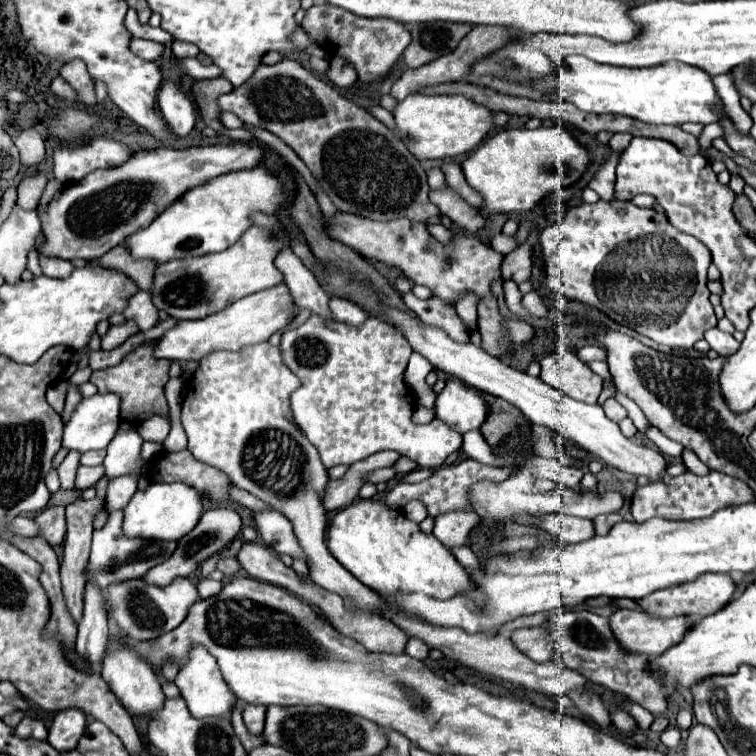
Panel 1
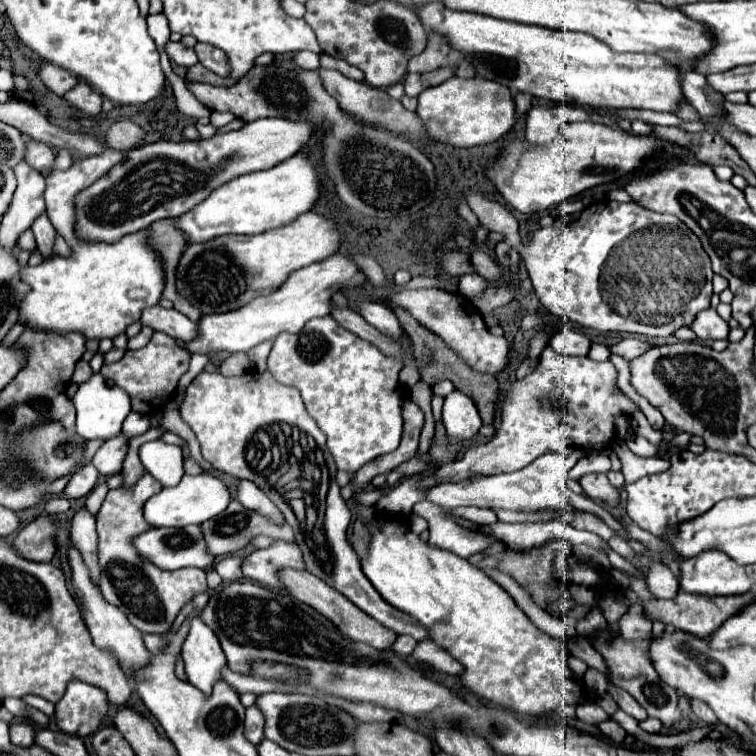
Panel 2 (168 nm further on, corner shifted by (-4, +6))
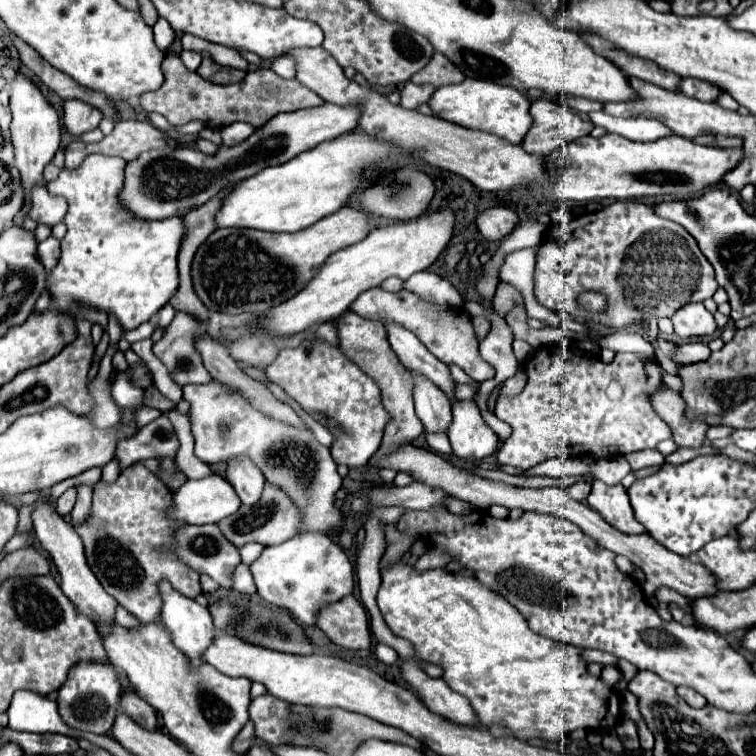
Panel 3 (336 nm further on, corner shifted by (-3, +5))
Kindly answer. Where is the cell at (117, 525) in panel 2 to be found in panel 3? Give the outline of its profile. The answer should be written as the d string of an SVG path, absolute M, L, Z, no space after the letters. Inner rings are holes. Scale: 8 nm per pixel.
M133 463L121 471L115 483L97 481L93 485L91 515L75 525L85 545L87 563L99 583L141 623L159 619L161 595L157 583L161 579L169 579L173 589L181 591L185 597L195 599L201 593L199 573L175 555L175 533L185 527L185 521L167 517L171 503L173 495L165 483L143 463Z

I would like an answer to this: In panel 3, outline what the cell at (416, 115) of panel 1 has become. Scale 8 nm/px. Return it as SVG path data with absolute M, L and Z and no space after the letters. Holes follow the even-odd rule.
M465 79L459 85L445 85L435 89L433 99L429 101L433 113L445 121L455 125L463 125L469 129L479 129L493 133L509 143L521 143L525 133L533 125L533 117L529 113L531 101L513 87L489 83L483 79Z

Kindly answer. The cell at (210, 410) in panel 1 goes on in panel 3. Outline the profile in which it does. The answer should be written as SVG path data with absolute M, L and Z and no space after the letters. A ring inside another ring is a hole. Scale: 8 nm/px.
M217 381L207 385L185 385L183 397L191 403L191 431L195 437L195 455L207 463L225 463L237 455L249 455L261 469L265 479L281 487L293 503L301 509L305 527L303 531L333 531L341 523L341 513L335 509L335 493L341 487L337 463L331 451L323 447L311 431L289 427L277 419L269 419L255 411L245 397ZM221 423L229 429L221 431Z

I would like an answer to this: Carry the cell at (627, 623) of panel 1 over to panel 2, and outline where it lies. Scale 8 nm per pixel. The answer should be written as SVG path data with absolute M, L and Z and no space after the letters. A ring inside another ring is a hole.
M678 592L676 598L672 600L642 600L642 608L644 608L644 616L650 622L662 622L664 626L674 626L676 630L694 634L698 638L706 638L706 634L712 634L720 622L724 622L730 614L734 614L734 610L738 610L738 606L746 604L748 600L752 600L752 594L744 594L744 596L702 596L702 594L686 594L686 592Z

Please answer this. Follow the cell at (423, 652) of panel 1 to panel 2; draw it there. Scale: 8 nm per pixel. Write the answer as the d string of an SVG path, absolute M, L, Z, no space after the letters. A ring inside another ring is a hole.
M398 636L398 638L396 638L396 642L392 644L392 648L394 648L398 654L408 656L408 654L412 654L412 652L414 652L416 644L418 644L418 642L416 642L414 638L410 638L410 636Z

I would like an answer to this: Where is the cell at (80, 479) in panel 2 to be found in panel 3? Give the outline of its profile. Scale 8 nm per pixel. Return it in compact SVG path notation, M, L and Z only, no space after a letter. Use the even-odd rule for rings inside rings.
M67 489L59 499L57 499L57 511L61 515L69 515L71 509L75 505L75 491L73 489Z

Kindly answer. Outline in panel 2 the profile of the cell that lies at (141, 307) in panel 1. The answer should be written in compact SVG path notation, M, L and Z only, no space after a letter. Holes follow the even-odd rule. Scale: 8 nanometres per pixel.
M160 304L144 308L140 322L144 326L150 326L152 330L166 332L168 336L172 336L172 338L176 338L180 342L188 342L196 334L196 330L194 330L196 324L194 322L190 322L184 314L176 312L174 308L166 310Z

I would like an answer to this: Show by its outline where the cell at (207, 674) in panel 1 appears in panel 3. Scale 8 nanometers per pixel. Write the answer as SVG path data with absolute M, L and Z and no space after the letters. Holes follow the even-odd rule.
M169 581L159 583L159 593L161 593L161 599L163 599L159 623L163 623L163 627L169 631L171 639L173 639L173 643L191 659L191 663L201 665L203 663L201 661L203 651L215 639L215 627L213 627L213 621L211 621L207 607L203 607L195 599L189 599L185 595L181 595L179 591L175 591Z

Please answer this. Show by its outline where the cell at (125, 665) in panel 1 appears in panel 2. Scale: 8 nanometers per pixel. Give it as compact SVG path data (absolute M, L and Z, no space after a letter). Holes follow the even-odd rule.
M70 548L70 566L72 566L72 586L78 594L78 598L82 598L82 610L84 610L84 620L86 620L86 626L88 626L88 632L94 640L94 646L98 646L100 650L108 650L116 656L120 668L124 670L124 674L132 676L134 670L140 670L140 668L146 668L150 666L150 660L152 660L152 654L146 650L144 642L142 642L142 634L138 632L138 628L134 628L126 614L122 614L122 610L118 610L116 606L110 606L108 602L104 602L100 590L90 582L90 576L88 576L88 570L80 558L80 554Z

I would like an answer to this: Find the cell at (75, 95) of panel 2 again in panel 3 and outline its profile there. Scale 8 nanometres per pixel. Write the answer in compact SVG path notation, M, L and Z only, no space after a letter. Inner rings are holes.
M69 99L65 101L65 129L75 135L75 137L81 137L83 133L99 127L99 121L101 121L101 111L97 111L95 107L89 107L87 103L81 103L81 101L75 101L75 99Z

